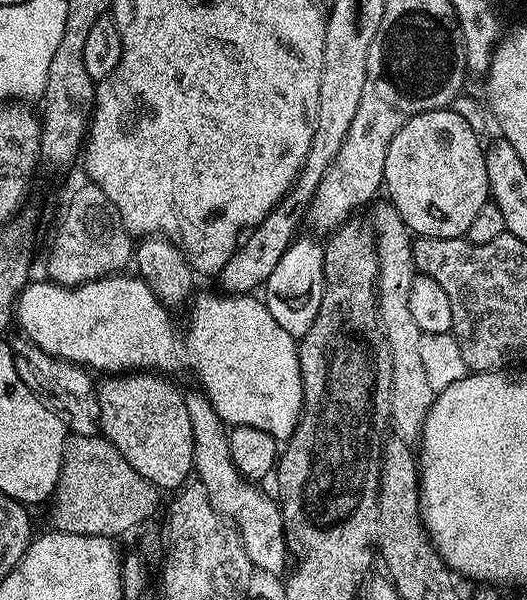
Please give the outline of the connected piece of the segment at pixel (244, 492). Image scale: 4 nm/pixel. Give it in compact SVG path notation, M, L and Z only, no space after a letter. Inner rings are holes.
M200 391L188 392L184 399L193 425L194 472L198 482L209 493L213 509L227 518L238 531L252 568L263 571L283 571L289 567L287 537L283 533L283 512L276 500L262 491L258 482L244 479L229 453L228 432L223 419L217 417L212 403Z

